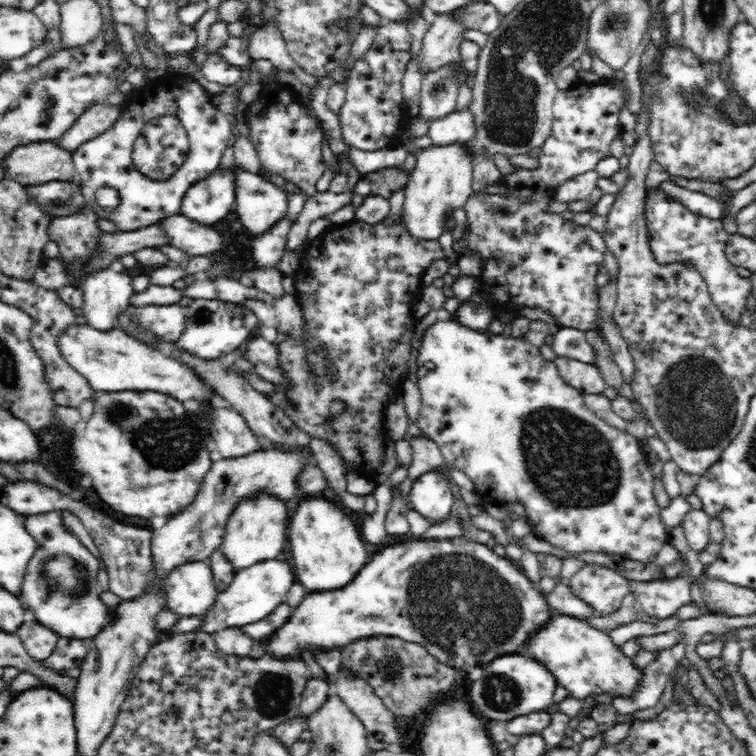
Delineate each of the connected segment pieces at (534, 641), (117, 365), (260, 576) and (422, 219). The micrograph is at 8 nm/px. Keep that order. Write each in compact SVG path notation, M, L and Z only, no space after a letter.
M553 613L548 622L537 627L525 643L529 656L543 663L557 679L557 685L565 687L568 696L576 699L593 695L628 699L635 694L644 673L620 647L614 644L610 635L592 628L585 620L559 613Z
M72 325L59 334L58 349L68 364L84 375L94 391L114 392L116 390L156 391L180 402L184 400L210 400L208 392L198 376L194 376L180 360L164 356L147 344L139 342L122 329L96 330L86 325Z
M282 560L262 561L248 568L240 569L235 572L232 582L216 594L216 600L206 610L204 618L200 620L200 628L196 631L212 635L220 629L243 627L264 620L274 612L277 606L286 602L286 594L295 582L295 574L292 573L290 564Z
M466 143L430 146L420 150L417 162L404 190L404 223L408 234L420 241L438 241L456 208L463 208L472 193L474 158Z

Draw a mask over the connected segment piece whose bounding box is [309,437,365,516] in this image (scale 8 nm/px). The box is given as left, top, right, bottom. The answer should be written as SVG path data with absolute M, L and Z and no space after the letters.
M318 437L310 439L309 448L312 452L312 458L315 460L314 464L324 471L330 496L334 496L334 501L338 506L350 513L358 512L363 516L365 508L363 497L347 492L346 463L344 463L342 455L334 449L332 443Z

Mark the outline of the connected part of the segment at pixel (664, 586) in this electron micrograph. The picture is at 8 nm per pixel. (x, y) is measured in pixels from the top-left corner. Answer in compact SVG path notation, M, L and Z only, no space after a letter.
M676 577L650 582L630 581L629 590L648 616L665 619L690 602L690 578Z

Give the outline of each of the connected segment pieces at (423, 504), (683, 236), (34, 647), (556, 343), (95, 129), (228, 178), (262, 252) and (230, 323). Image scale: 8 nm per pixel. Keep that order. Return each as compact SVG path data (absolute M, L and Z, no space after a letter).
M433 470L422 474L412 484L409 504L416 517L441 523L454 506L450 482Z
M656 188L647 189L645 220L656 262L666 266L690 262L703 277L711 299L724 318L736 326L748 323L746 316L752 307L753 284L748 278L740 278L737 268L726 259L726 246L731 235L724 230L721 220L699 216Z
M37 620L23 623L16 635L21 638L28 654L38 661L43 661L54 652L59 636Z
M561 327L552 335L552 349L558 356L564 356L588 364L592 364L595 351L587 342L584 332L574 328Z
M91 104L58 139L59 146L68 152L76 152L78 146L106 132L118 119L116 105Z
M235 164L227 170L217 167L208 178L194 183L184 195L180 215L202 226L220 223L235 208L238 168Z
M286 216L263 236L252 240L255 269L279 269L280 260L287 254L287 239L292 223Z
M196 299L183 307L185 316L184 332L176 342L182 353L194 355L204 360L227 360L236 354L240 344L253 332L254 326L259 322L254 311L248 307L221 300Z

